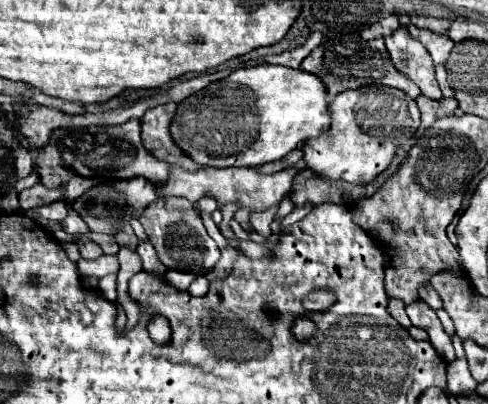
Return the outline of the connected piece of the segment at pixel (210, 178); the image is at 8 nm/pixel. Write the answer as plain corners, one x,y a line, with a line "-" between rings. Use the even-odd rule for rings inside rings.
292,166
270,176
258,172
258,168
206,168
198,172
186,172
180,168
178,176
176,172
178,172
176,168
170,172
170,178
164,184
168,186
168,190
162,188
160,196
166,196
170,192
170,196
184,196
190,202
198,202
202,196
212,196
220,208
224,204
238,204
240,208
248,208
250,212
256,212
256,210
268,210
280,204
280,200
290,192
296,168

